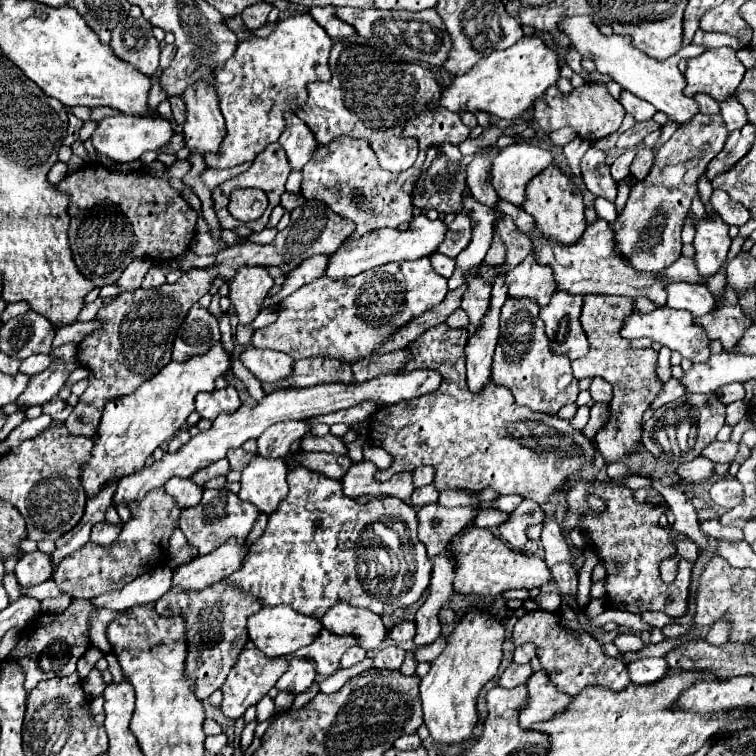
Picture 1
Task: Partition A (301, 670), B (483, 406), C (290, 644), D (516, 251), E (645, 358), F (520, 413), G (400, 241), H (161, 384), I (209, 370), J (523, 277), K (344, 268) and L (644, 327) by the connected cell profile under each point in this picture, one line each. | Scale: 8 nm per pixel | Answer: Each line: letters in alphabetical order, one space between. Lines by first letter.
A
B F
C
D
E
G K
H I
J
L

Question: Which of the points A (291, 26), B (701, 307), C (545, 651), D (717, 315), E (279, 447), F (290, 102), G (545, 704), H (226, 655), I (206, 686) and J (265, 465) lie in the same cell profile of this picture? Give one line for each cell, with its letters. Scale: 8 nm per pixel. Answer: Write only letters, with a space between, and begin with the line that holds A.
A F
B
C
D
E
G
H I
J

